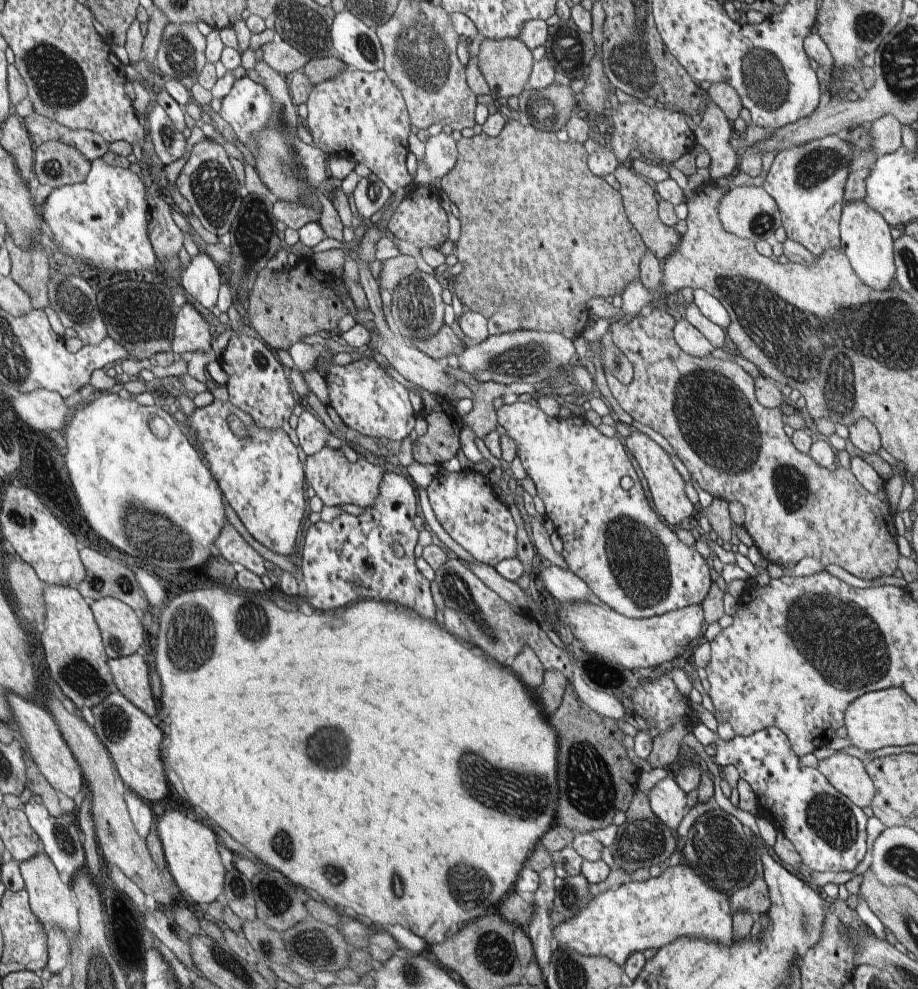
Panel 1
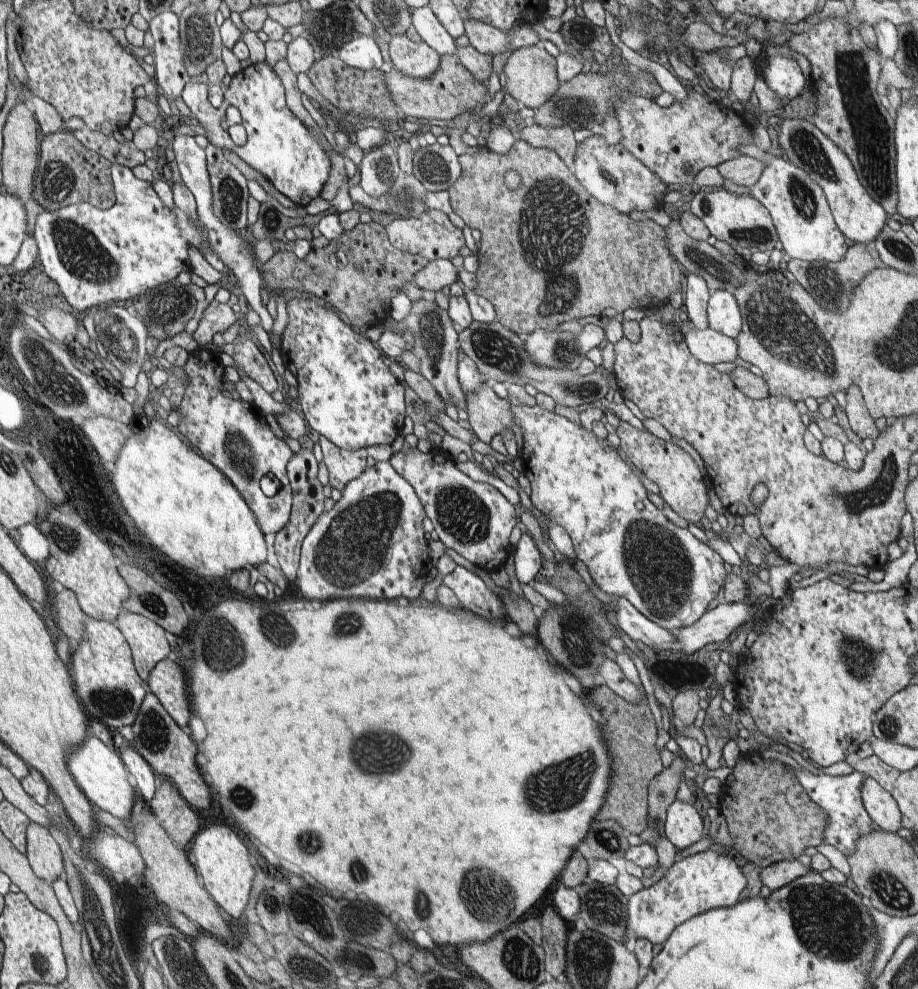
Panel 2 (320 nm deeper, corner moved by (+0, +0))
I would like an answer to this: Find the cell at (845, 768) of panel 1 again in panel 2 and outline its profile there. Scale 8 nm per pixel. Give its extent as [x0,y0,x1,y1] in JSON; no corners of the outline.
[861,776,902,833]

